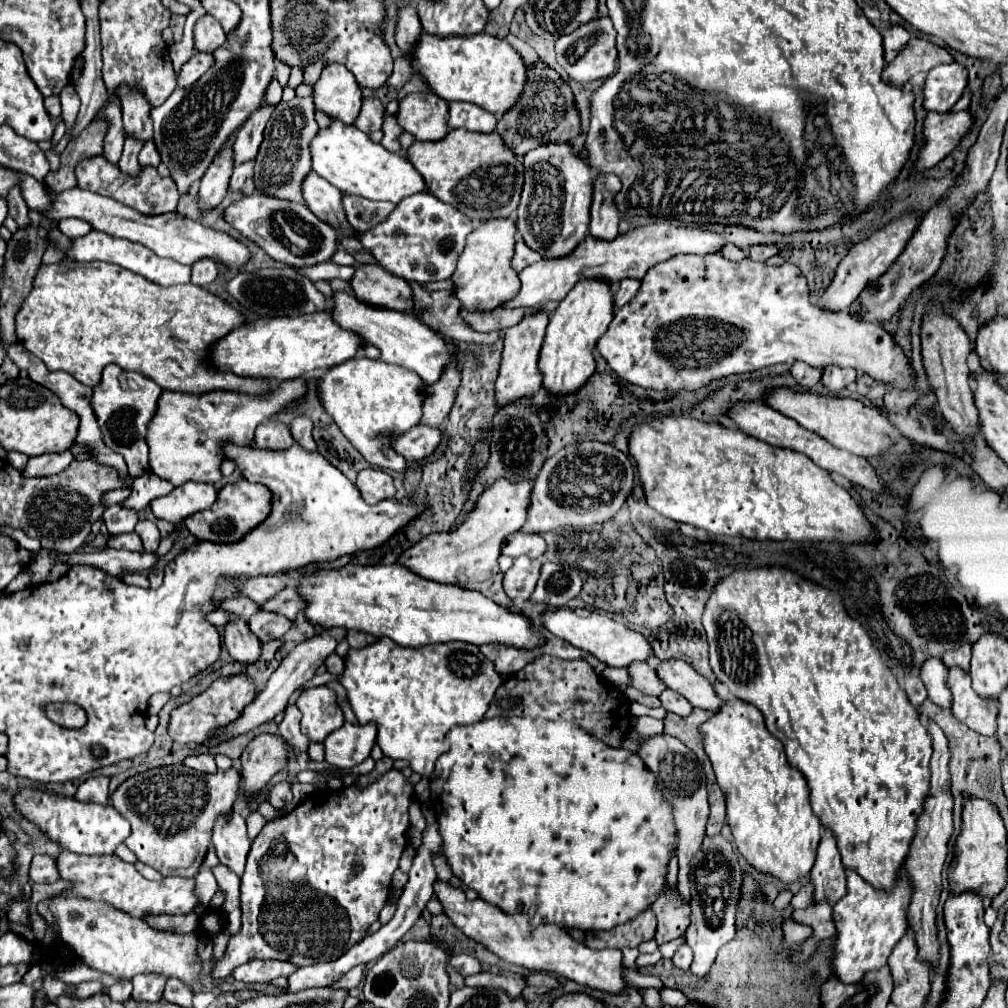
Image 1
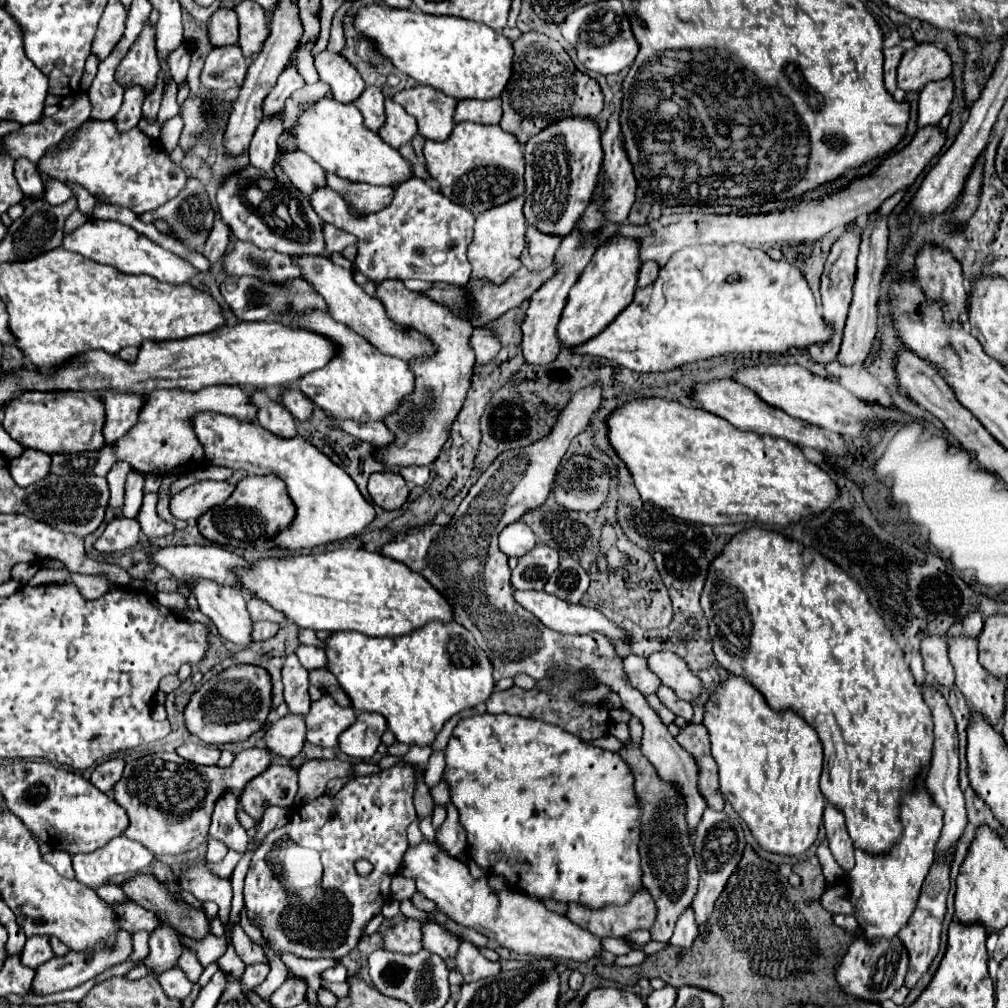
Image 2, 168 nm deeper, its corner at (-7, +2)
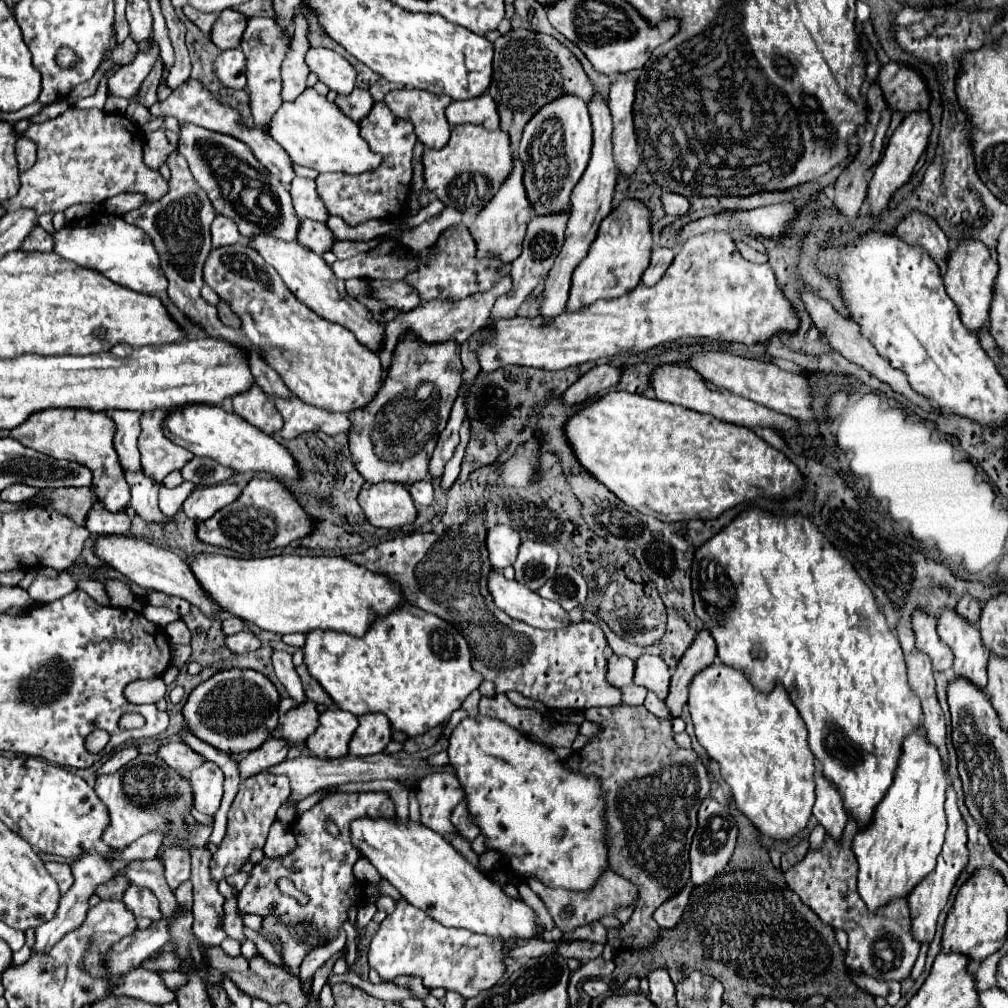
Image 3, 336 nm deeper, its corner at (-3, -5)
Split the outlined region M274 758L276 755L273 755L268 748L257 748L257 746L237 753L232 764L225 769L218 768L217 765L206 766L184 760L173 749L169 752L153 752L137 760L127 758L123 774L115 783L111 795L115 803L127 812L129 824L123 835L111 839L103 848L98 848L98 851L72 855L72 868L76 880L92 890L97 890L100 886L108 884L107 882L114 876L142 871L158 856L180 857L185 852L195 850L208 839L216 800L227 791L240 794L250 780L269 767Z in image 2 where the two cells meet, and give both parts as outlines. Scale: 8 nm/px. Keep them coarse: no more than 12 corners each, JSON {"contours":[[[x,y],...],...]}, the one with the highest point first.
{"contours":[[[169,752],[127,758],[111,793],[123,835],[156,857],[208,839],[216,800],[276,755],[225,769]],[[121,835],[96,852],[72,855],[80,884],[97,890],[154,858]]]}

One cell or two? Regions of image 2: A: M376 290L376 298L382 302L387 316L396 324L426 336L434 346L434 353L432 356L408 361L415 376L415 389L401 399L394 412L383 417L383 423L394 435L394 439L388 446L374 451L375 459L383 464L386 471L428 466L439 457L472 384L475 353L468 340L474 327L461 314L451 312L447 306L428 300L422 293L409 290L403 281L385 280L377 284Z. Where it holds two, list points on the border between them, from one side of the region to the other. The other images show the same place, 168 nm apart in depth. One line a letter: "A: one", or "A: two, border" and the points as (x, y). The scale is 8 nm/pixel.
A: one

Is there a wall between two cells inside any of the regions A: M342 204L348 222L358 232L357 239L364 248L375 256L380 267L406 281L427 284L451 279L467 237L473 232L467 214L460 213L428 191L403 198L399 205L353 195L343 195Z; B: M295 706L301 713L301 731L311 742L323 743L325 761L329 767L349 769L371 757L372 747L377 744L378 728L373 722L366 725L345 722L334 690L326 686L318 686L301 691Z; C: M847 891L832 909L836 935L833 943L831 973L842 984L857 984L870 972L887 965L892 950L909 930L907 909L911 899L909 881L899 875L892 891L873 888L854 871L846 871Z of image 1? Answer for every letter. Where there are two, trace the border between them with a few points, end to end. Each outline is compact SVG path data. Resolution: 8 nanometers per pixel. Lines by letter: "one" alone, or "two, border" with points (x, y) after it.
A: two, border (395, 205), (392, 211), (380, 223), (358, 232)
B: two, border (345, 723), (335, 729), (323, 743)
C: one

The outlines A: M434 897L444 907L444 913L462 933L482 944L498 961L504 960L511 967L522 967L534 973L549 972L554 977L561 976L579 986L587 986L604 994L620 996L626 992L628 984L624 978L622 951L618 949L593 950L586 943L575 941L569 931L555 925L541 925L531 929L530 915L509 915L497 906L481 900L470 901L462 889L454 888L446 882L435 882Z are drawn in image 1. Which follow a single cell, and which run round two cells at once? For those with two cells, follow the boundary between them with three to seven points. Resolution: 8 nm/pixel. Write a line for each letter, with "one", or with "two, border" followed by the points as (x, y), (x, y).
A: one

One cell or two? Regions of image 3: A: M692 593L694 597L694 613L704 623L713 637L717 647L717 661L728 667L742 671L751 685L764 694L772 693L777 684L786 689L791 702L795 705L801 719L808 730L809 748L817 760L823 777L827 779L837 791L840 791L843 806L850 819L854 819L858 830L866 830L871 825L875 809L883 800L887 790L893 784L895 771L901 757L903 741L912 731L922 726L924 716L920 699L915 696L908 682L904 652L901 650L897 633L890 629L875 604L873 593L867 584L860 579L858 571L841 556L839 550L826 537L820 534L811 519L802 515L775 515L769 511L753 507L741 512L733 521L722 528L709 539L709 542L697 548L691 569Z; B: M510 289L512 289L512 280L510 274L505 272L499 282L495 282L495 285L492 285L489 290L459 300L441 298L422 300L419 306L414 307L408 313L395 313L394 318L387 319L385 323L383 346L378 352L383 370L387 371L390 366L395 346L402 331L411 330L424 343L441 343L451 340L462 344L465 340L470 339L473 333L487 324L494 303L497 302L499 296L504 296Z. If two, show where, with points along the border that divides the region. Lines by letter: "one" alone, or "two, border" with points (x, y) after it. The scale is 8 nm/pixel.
A: one
B: one

